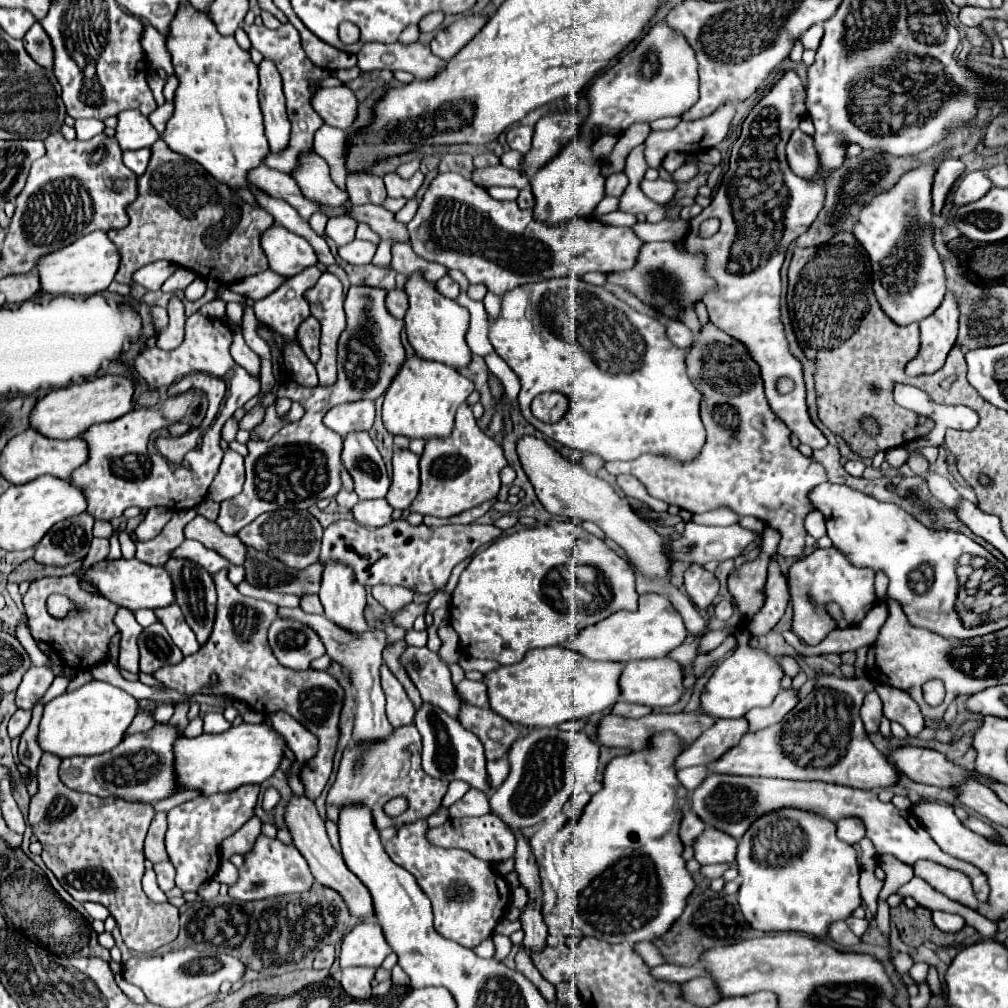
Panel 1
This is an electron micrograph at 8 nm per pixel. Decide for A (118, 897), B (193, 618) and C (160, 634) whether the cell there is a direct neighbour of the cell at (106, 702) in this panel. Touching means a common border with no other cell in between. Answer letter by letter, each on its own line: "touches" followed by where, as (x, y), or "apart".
A: touches (53, 753)
B: apart
C: apart

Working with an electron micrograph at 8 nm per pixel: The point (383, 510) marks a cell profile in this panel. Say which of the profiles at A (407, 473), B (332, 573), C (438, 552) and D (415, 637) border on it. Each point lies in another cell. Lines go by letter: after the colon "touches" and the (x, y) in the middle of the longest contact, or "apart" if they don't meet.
A: touches (388, 503)
B: apart
C: touches (369, 526)
D: apart

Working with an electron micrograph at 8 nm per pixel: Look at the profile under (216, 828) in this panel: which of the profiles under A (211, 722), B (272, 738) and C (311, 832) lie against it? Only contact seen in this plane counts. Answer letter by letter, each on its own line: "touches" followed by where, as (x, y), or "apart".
A: apart
B: touches (233, 789)
C: apart

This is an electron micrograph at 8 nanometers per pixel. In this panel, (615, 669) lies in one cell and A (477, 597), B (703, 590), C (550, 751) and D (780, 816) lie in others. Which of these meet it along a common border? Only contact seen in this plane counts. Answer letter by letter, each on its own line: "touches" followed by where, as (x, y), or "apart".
A: touches (532, 649)
B: apart
C: touches (544, 726)
D: apart

